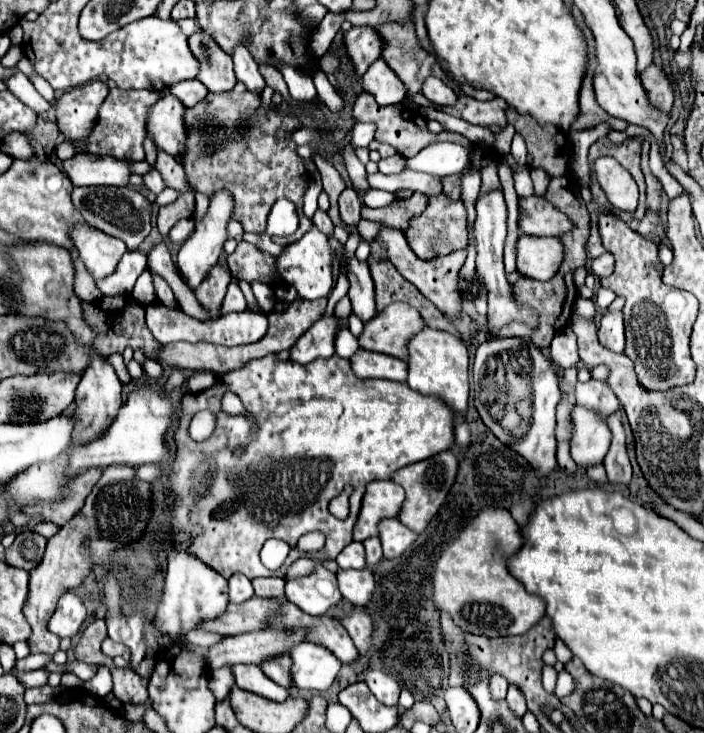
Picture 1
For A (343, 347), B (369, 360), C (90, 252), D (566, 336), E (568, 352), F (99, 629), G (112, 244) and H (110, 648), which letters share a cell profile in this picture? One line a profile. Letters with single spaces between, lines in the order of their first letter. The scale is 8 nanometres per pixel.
A
B
C G
D E
F
H

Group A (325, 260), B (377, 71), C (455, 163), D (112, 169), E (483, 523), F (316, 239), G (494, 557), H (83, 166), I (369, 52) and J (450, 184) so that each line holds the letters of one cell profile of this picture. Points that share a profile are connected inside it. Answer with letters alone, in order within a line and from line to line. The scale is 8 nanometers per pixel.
A F
B
C
D H
E G
I
J

